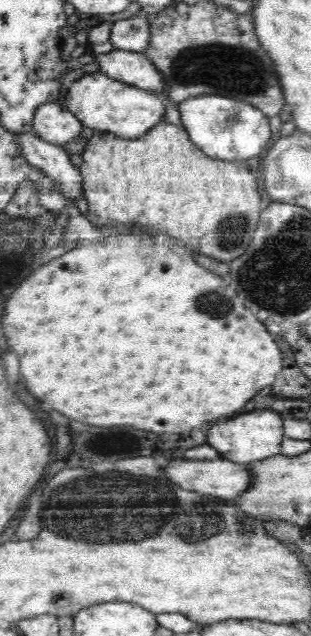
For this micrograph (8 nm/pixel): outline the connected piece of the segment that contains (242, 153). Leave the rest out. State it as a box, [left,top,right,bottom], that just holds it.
[180,93,276,162]

